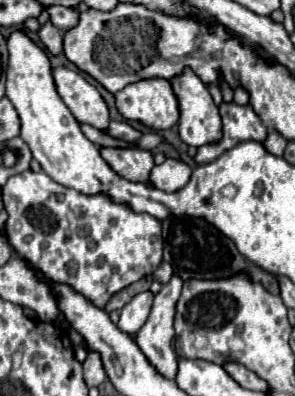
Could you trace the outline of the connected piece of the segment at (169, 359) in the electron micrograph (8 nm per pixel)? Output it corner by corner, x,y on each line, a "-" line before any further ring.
174,274
170,278
170,282
164,284
162,290
156,294
152,312
150,312
146,324
136,334
136,344
140,346
140,350
144,352
148,362
158,370
158,374
162,374
168,380
176,380
176,374
178,374
178,354
172,348
172,338
174,338
172,324
174,324
174,306
176,306
176,300
180,298
180,290
182,290
182,278

